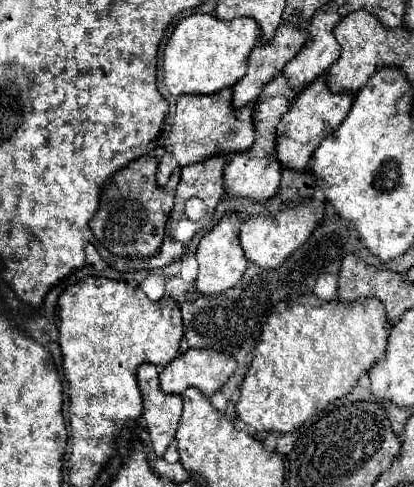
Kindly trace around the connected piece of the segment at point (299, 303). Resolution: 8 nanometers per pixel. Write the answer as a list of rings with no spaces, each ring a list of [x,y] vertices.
[[[303,295],[301,299],[277,303],[263,327],[261,339],[253,351],[251,369],[241,385],[237,417],[249,423],[257,433],[297,431],[309,419],[325,413],[335,399],[347,397],[359,377],[385,357],[387,335],[389,323],[385,319],[385,307],[377,299],[357,299],[343,307],[339,301],[321,303],[315,295]]]

